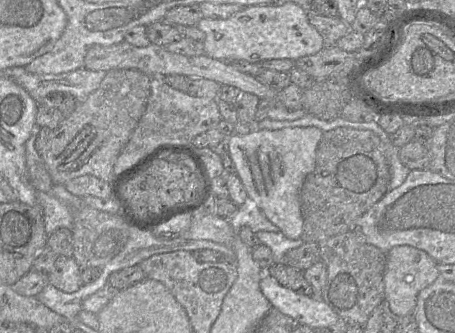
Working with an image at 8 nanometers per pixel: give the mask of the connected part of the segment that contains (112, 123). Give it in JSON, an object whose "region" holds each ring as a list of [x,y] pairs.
{"region":[[[115,69],[108,71],[98,89],[66,117],[58,127],[41,127],[35,148],[42,158],[54,185],[65,185],[71,179],[83,175],[93,175],[109,183],[114,174],[114,163],[127,144],[132,132],[143,116],[151,93],[151,77],[135,69]]]}

